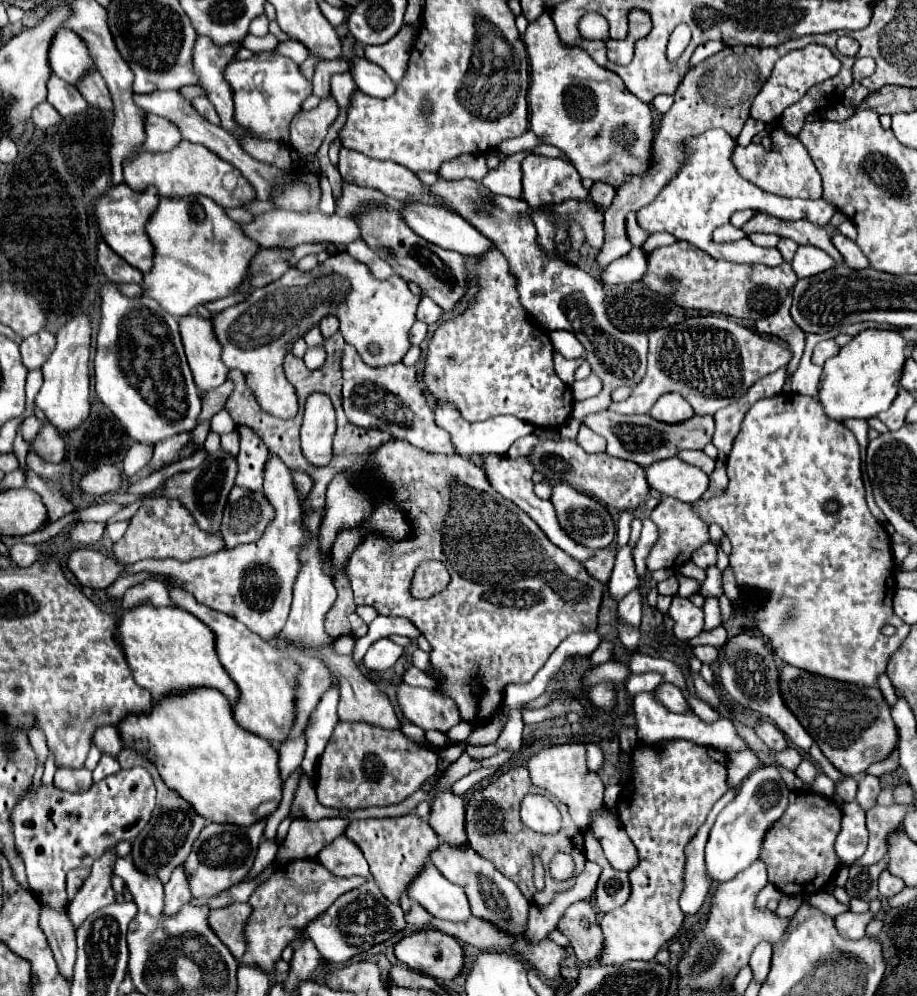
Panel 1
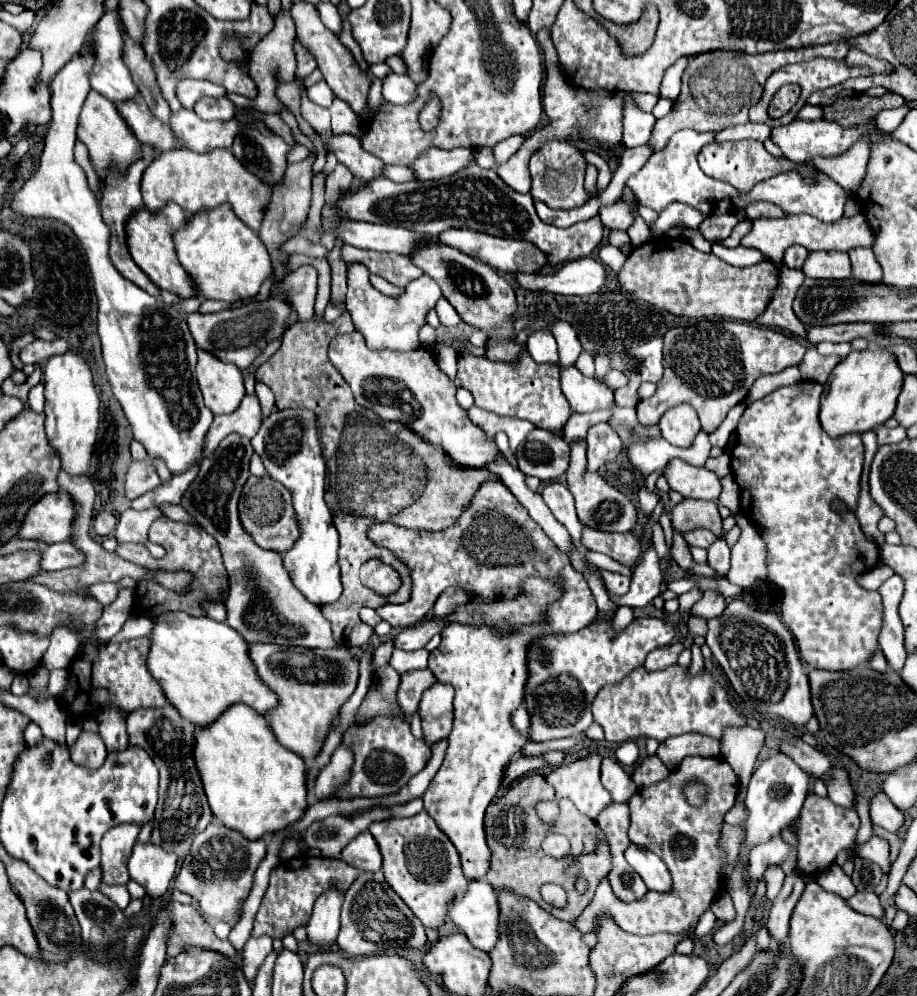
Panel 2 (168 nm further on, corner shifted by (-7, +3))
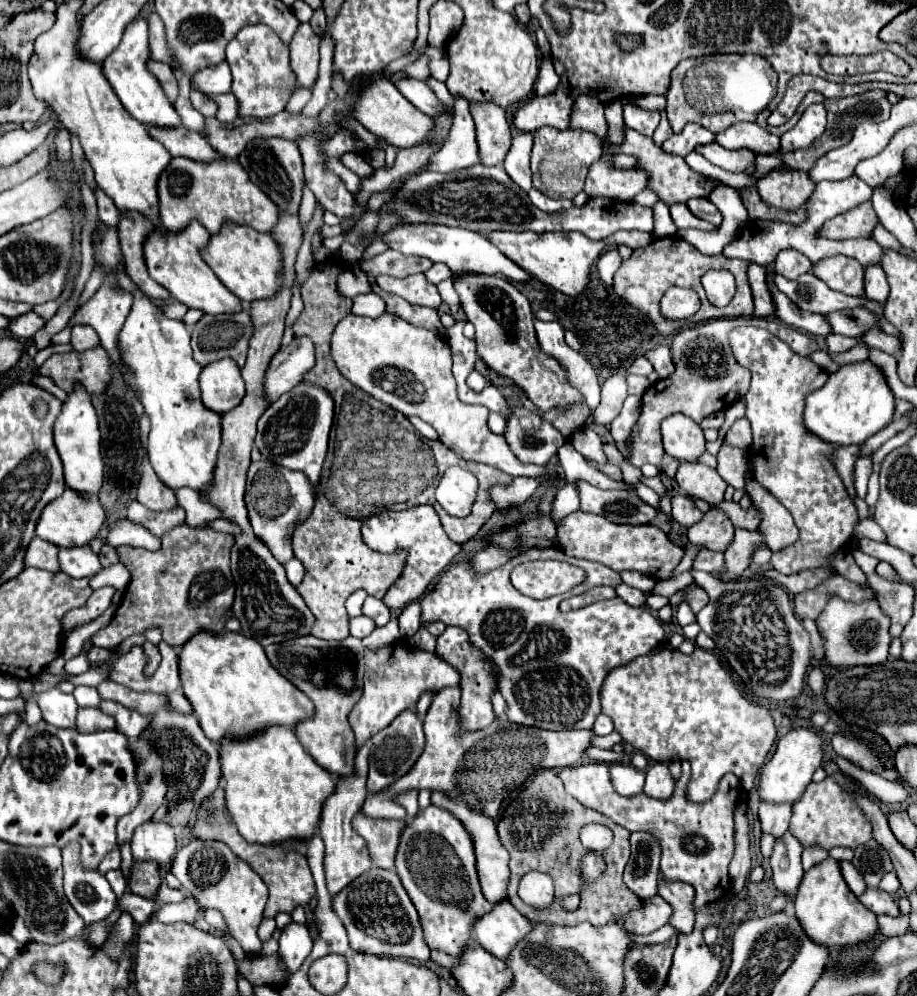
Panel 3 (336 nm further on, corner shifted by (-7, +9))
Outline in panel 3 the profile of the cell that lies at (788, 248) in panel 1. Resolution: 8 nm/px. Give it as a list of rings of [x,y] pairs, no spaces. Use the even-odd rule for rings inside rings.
[[[782,250],[782,252],[778,254],[776,262],[774,262],[776,274],[782,274],[782,276],[786,276],[786,278],[790,278],[790,280],[802,276],[802,274],[808,272],[810,268],[812,268],[812,262],[810,262],[804,254],[800,254],[800,252],[796,252],[796,250]]]

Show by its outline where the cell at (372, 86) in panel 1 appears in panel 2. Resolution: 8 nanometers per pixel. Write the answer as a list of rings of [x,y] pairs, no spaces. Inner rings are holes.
[[[390,74],[384,78],[384,100],[390,104],[410,104],[416,100],[416,84],[410,76]]]

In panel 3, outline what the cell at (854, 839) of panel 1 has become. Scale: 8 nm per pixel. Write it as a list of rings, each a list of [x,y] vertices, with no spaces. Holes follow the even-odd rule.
[[[888,872],[884,878],[882,878],[882,882],[880,882],[880,886],[878,886],[880,890],[884,890],[884,892],[890,892],[890,894],[894,894],[898,888],[900,888],[900,882],[898,882],[898,878],[896,878],[896,874],[894,872]]]

